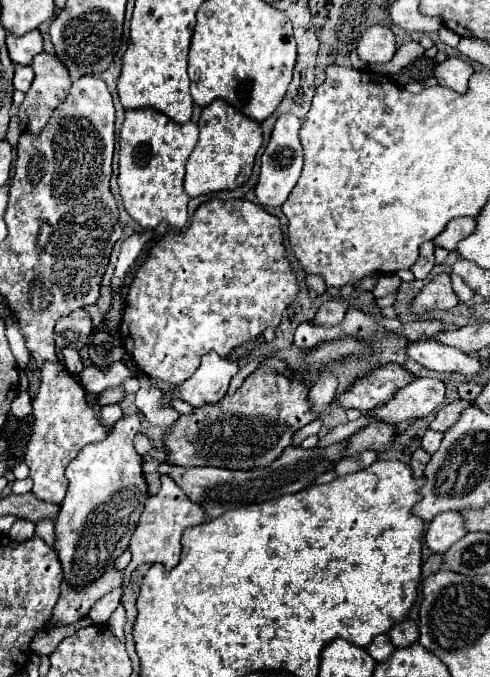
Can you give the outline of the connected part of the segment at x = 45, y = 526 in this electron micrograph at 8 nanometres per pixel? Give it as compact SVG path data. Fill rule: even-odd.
M39 519L35 525L35 531L39 537L43 537L51 547L55 543L55 535L53 535L53 521L51 519Z

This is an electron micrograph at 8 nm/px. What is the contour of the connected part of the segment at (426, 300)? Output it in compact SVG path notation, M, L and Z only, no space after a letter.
M447 273L435 275L409 303L409 309L413 315L423 315L429 311L443 311L455 307L457 295L451 289L451 279Z

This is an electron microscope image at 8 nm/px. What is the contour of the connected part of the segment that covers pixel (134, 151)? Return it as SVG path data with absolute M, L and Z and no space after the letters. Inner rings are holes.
M151 107L125 111L125 121L119 133L119 189L127 213L143 229L155 229L159 223L167 223L171 227L181 229L187 223L189 195L183 189L183 175L185 175L185 161L191 155L193 147L197 145L197 137L199 137L197 125L191 121L183 125L175 123L167 115Z

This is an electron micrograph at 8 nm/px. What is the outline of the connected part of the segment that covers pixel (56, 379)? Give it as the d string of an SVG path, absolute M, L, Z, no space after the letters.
M61 359L45 361L41 367L41 387L33 401L33 417L35 425L27 439L27 451L23 461L31 469L33 493L55 505L61 505L67 493L65 469L77 457L77 453L95 441L103 441L107 437L107 429L101 425L97 413L87 403L87 395L83 385L67 373Z

